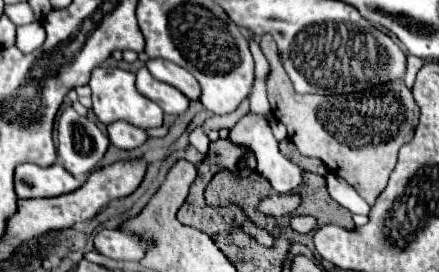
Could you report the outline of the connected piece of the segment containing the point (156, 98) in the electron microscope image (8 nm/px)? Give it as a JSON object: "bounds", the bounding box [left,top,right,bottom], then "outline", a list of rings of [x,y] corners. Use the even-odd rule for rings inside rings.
{"bounds":[136,67,188,115],"outline":[[[146,67],[136,73],[136,89],[150,101],[158,103],[168,115],[182,115],[188,109],[188,97],[176,87],[154,79]]]}

